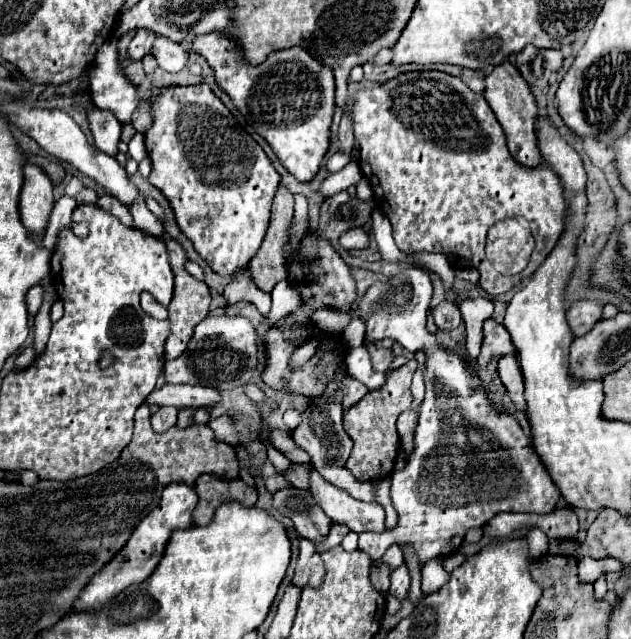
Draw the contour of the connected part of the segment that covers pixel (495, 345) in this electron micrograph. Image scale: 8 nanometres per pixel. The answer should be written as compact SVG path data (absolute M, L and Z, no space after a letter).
M485 319L481 355L477 357L475 367L477 369L487 369L487 365L491 361L499 361L505 355L517 355L517 349L511 343L511 337L509 337L507 329L501 323L497 323L495 319Z

